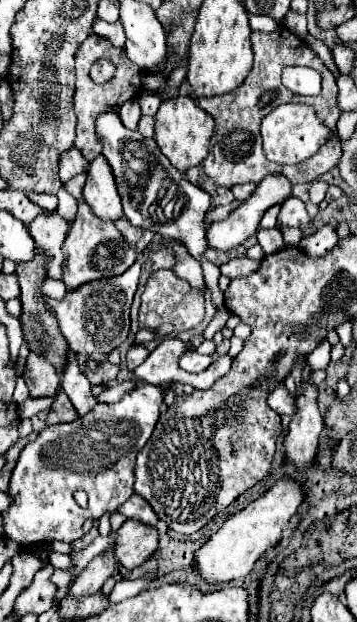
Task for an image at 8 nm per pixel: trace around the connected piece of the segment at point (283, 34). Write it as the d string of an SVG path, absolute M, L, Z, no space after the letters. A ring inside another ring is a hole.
M281 27L279 31L273 31L273 33L252 31L250 40L254 52L254 62L247 79L235 91L231 91L227 95L197 99L197 105L215 119L215 133L211 137L209 155L203 161L203 169L205 169L207 177L211 177L217 185L223 185L223 187L233 187L237 183L259 183L269 173L281 173L291 183L311 183L311 181L319 179L323 173L335 169L335 163L341 157L339 141L331 139L325 147L321 147L313 157L309 157L301 165L277 165L277 163L267 161L267 157L261 149L259 121L267 113L271 113L273 107L277 107L281 103L307 101L307 105L313 105L313 109L317 111L319 119L323 119L323 123L327 127L335 129L335 123L341 115L341 109L337 105L335 75L323 65L323 61L319 61L319 57L305 45L305 41L301 41L297 35L293 35L285 27ZM287 65L313 65L313 69L319 71L323 77L321 93L315 97L303 97L303 95L291 93L281 83L281 71Z

